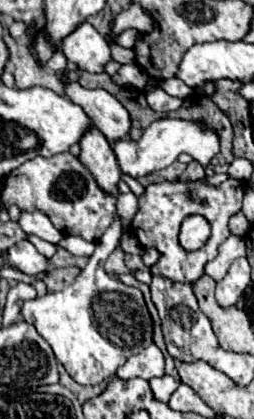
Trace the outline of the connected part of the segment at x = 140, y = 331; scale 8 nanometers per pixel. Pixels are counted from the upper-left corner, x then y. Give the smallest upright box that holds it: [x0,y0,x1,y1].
[21,215,153,385]

